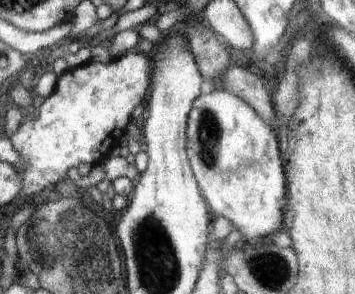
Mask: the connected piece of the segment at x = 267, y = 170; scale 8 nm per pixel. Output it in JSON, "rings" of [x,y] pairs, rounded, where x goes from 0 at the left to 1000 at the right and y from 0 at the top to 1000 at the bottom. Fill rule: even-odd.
{"rings":[[[606,299],[592,316],[569,316],[541,350],[527,395],[524,463],[535,571],[597,735],[642,745],[682,796],[682,827],[713,806],[738,806],[752,820],[792,779],[808,673],[800,534],[783,500],[777,446],[763,439],[755,415],[744,415],[679,333],[637,303]]]}

